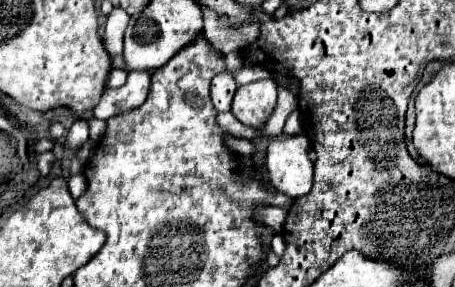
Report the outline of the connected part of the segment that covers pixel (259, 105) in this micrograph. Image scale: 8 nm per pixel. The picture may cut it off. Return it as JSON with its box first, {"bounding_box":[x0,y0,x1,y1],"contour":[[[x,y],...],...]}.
{"bounding_box":[232,78,276,128],"contour":[[[272,78],[244,84],[232,100],[232,114],[254,128],[260,128],[276,106],[276,82]]]}

